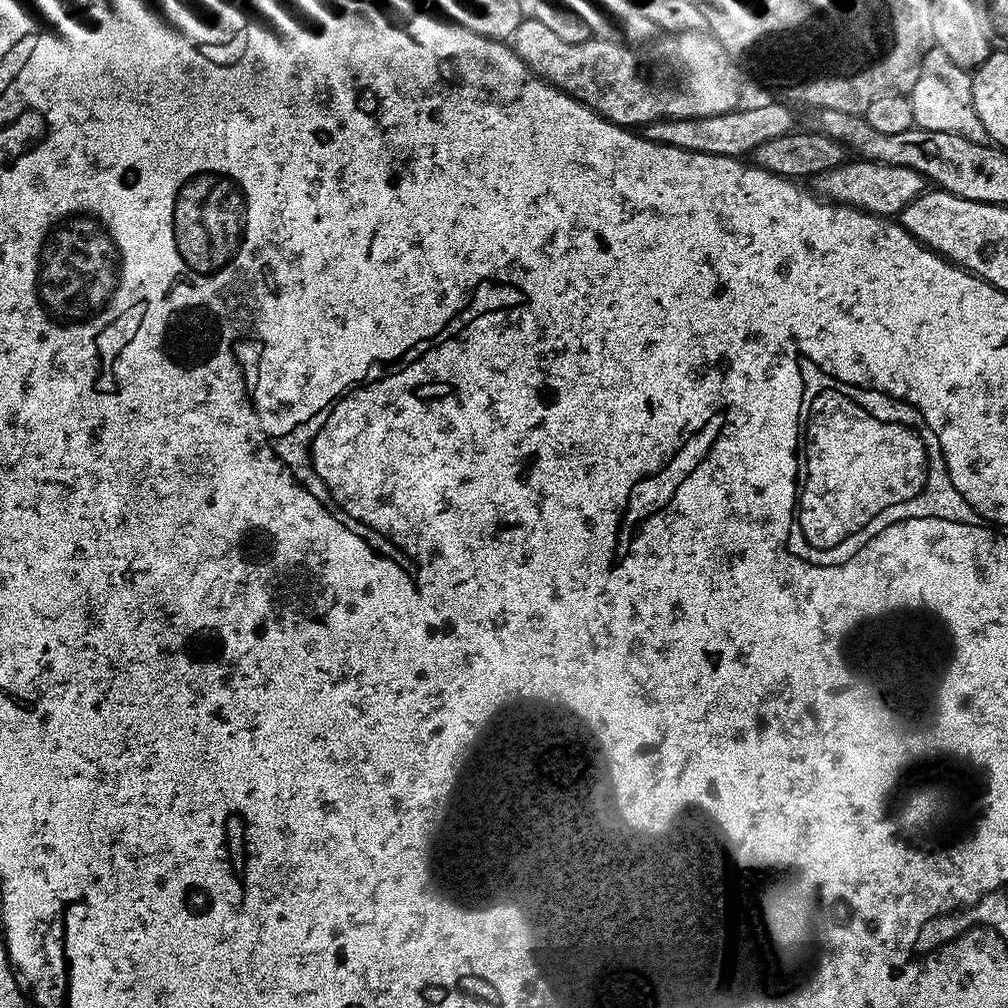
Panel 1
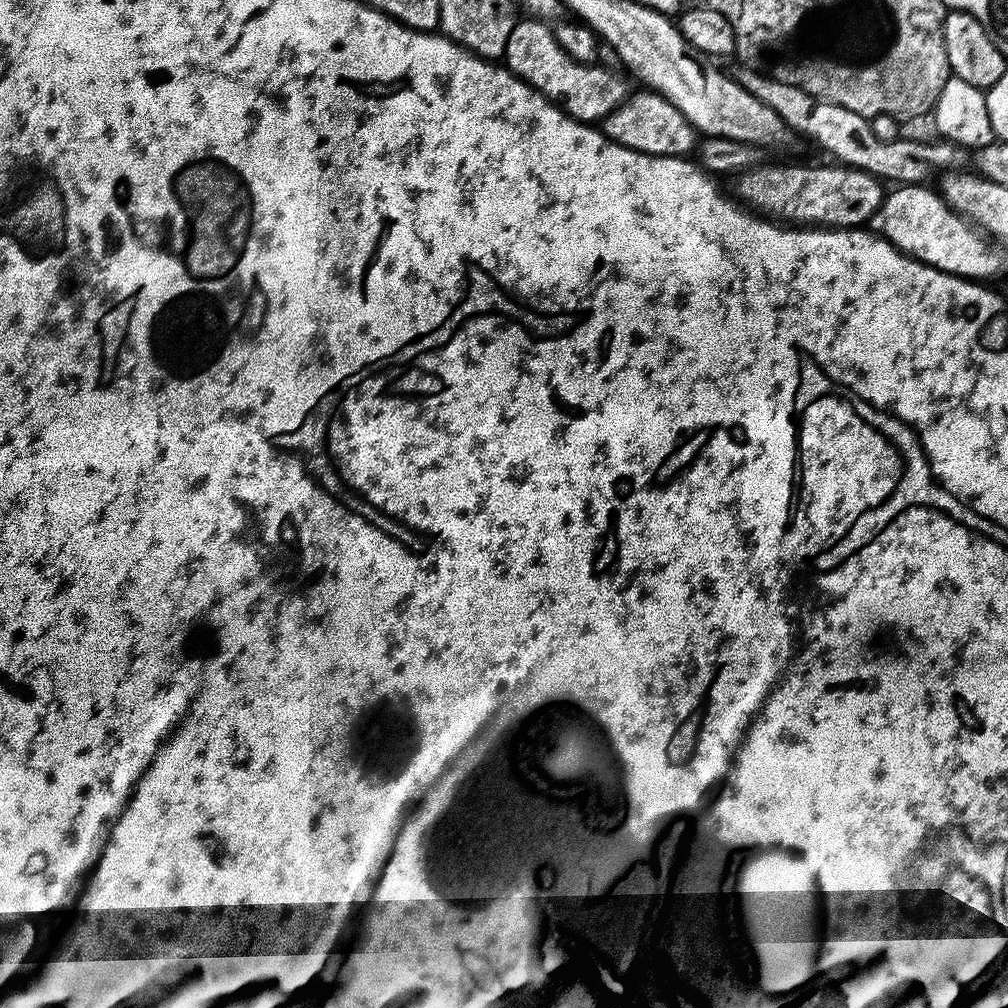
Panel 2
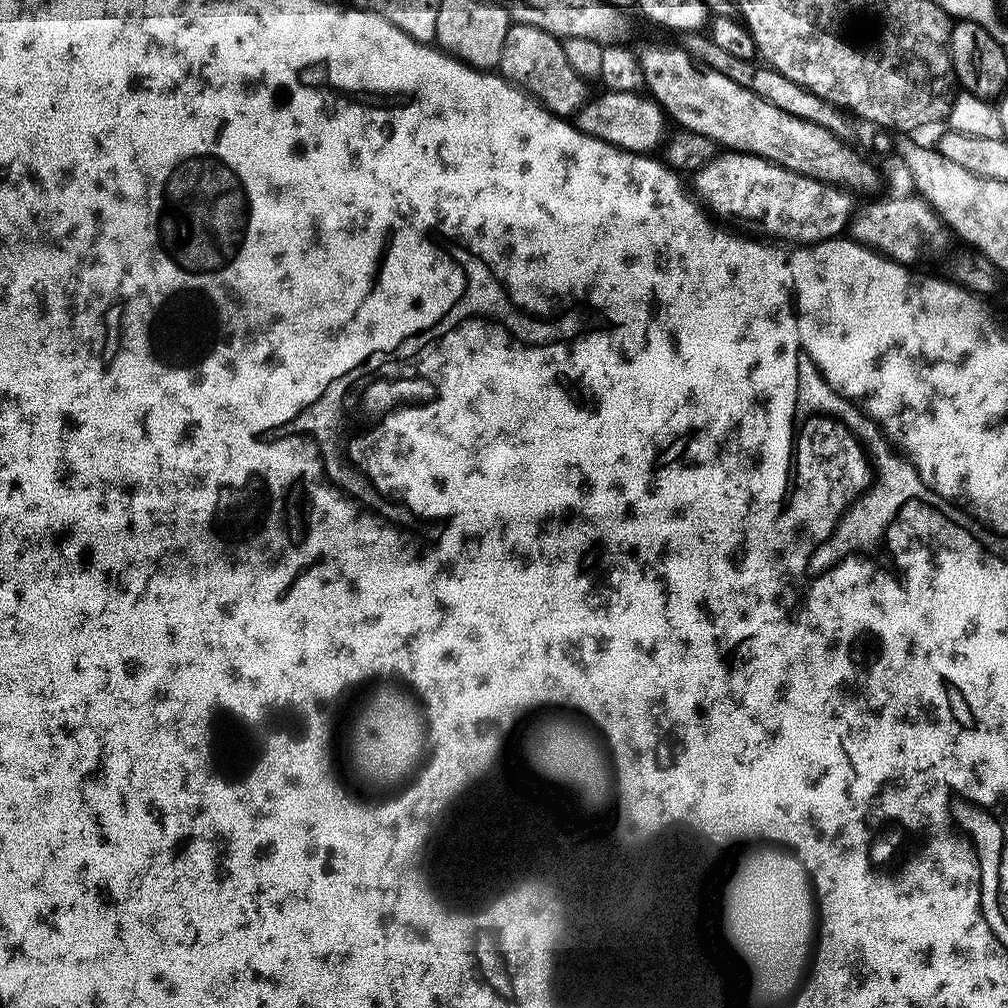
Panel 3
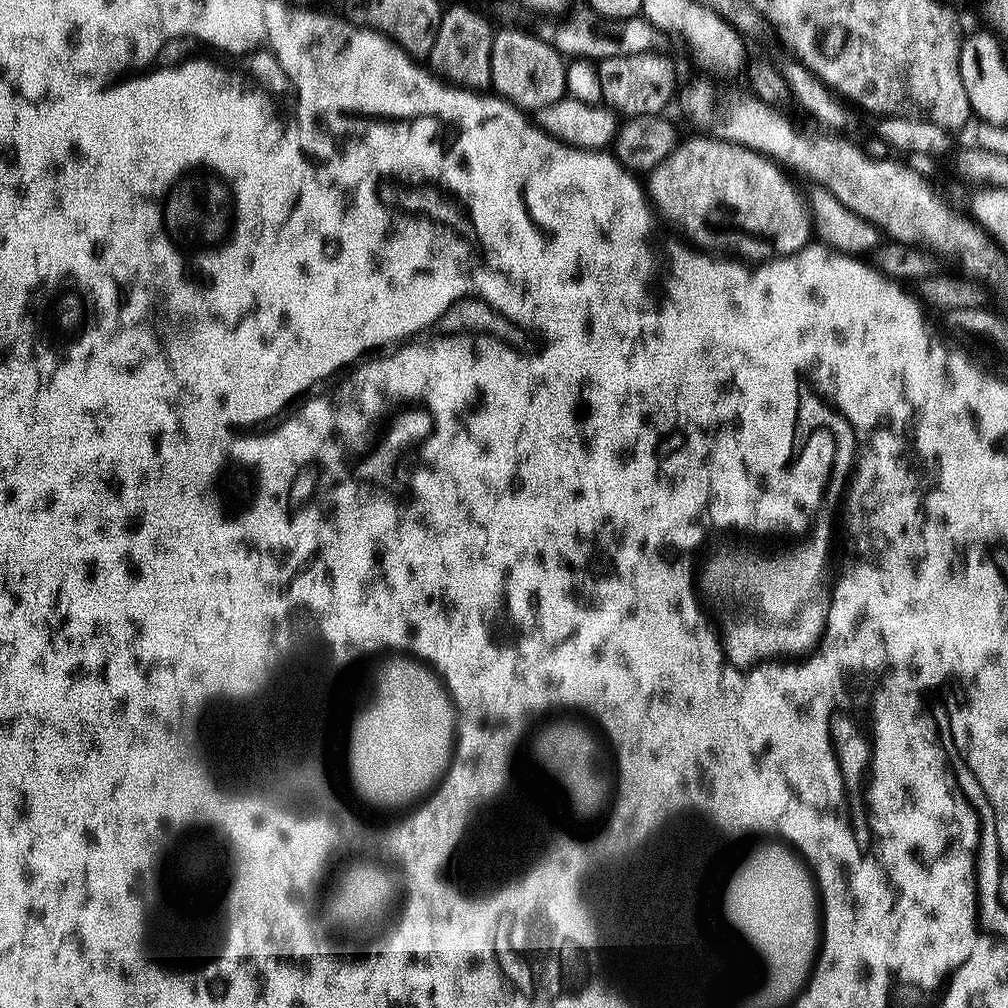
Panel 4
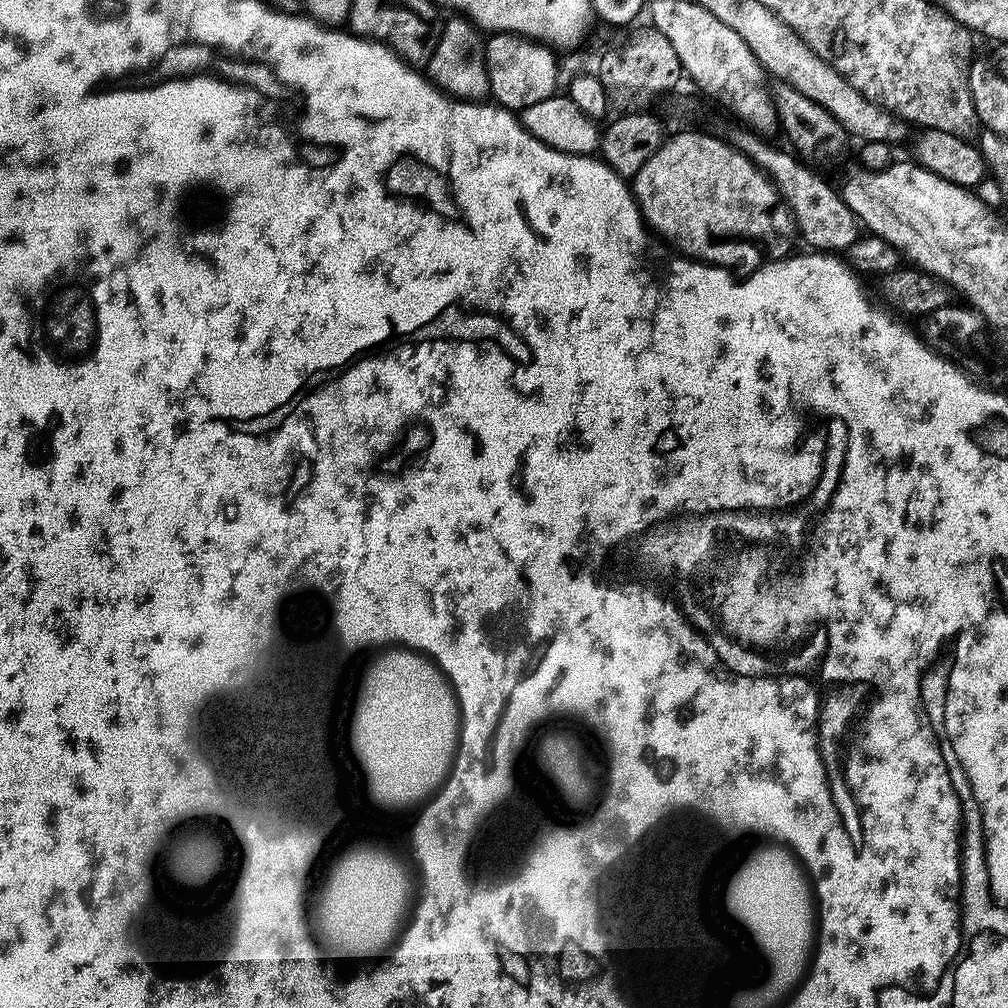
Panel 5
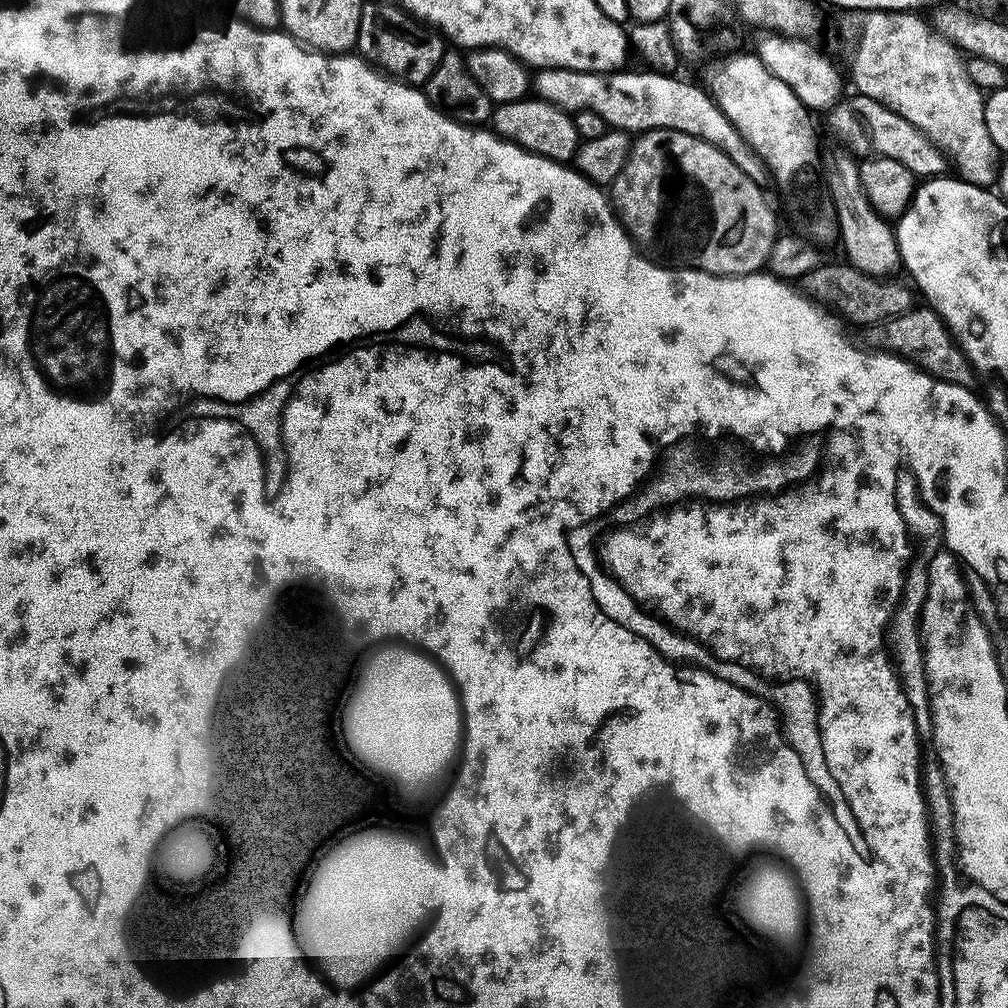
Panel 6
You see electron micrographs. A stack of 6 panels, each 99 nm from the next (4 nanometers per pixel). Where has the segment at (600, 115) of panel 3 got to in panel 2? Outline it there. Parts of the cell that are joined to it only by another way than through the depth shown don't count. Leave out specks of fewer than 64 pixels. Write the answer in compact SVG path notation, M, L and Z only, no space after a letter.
M640 90L640 93L629 95L622 106L604 117L602 131L615 144L626 146L635 152L651 156L682 156L687 157L688 151L695 149L698 144L696 128L664 96L651 90Z

